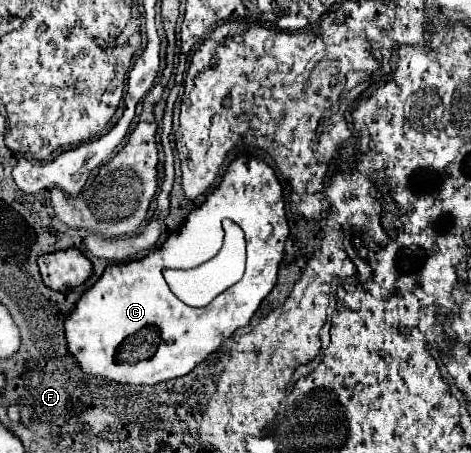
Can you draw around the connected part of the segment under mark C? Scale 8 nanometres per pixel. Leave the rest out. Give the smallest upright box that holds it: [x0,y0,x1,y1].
[65,153,289,385]

